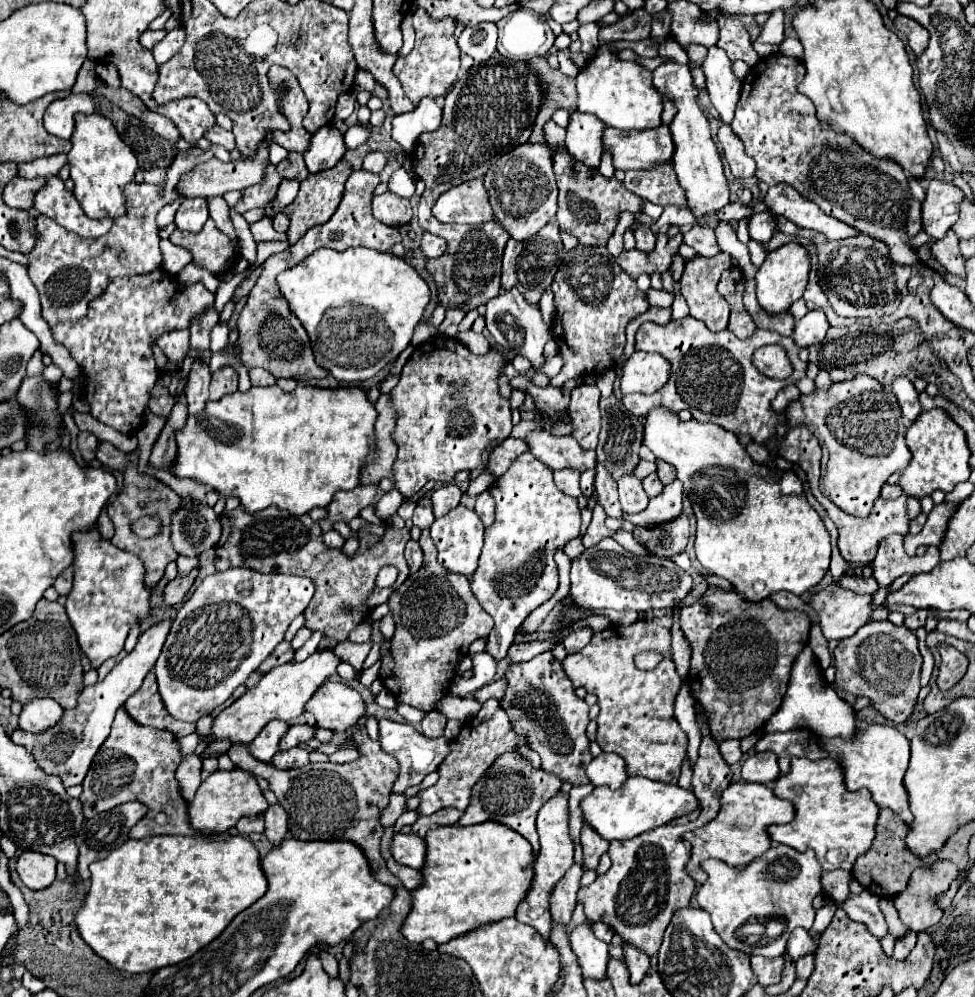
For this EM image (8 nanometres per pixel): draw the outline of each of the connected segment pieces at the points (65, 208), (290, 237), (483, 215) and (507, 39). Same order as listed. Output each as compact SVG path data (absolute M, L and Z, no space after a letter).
M59 175L45 177L45 187L37 191L33 207L41 215L53 219L67 231L81 237L103 237L113 225L113 219L103 219L103 225L99 225L99 221L95 219L89 219Z
M339 161L335 167L327 169L327 171L319 171L319 173L311 173L305 181L301 181L299 193L295 197L295 201L291 205L287 205L281 213L285 213L289 217L289 229L287 229L287 241L293 245L299 237L303 237L311 227L325 223L331 219L331 215L335 213L339 201L341 201L344 191L344 185L349 175L353 171L351 165L345 161Z
M483 179L465 181L445 191L435 207L433 215L443 223L485 223L493 221L493 209L489 205L489 193Z
M531 9L513 11L497 23L497 29L497 51L511 61L541 57L555 43L555 35L547 21Z

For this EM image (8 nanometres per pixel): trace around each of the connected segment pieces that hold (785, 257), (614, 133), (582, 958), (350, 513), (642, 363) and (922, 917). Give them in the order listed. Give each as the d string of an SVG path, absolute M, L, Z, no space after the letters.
M791 241L791 243L781 245L775 251L769 251L767 259L763 261L763 265L757 271L757 299L759 299L761 307L769 313L787 311L793 301L801 299L801 295L807 287L809 269L811 269L811 257L809 257L807 247L801 243Z
M667 125L629 133L607 127L605 149L613 153L613 165L621 171L649 171L655 165L671 165L675 153Z
M585 921L571 933L571 949L577 955L583 979L603 981L607 977L607 963L611 959L609 945L591 933L591 921Z
M377 483L359 485L357 489L353 489L349 493L337 493L337 497L333 497L333 505L327 507L327 517L319 521L321 531L323 533L331 531L333 523L337 523L337 521L349 523L351 519L355 519L363 507L373 503L375 493L377 493Z
M635 351L623 367L621 393L655 393L669 381L669 373L671 365L665 357Z
M937 859L933 865L929 867L917 867L913 873L911 873L911 879L909 879L909 885L903 893L899 893L895 899L893 899L893 905L895 909L899 911L899 919L903 921L905 927L909 927L911 931L919 933L919 931L927 931L929 927L937 925L939 919L943 917L943 911L933 903L933 899L937 895L943 893L943 889L949 887L949 883L959 875L959 871L953 867L953 863L947 863L947 859Z

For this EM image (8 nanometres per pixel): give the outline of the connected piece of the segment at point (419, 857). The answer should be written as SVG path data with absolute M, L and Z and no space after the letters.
M397 833L393 835L391 841L391 853L397 863L413 867L413 869L423 869L427 861L427 845L421 837L417 835L403 835Z

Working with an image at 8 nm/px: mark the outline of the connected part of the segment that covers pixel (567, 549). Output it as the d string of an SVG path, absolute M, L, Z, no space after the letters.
M579 536L577 538L572 539L565 545L563 550L570 558L570 561L576 559L585 550L581 540L582 537Z

